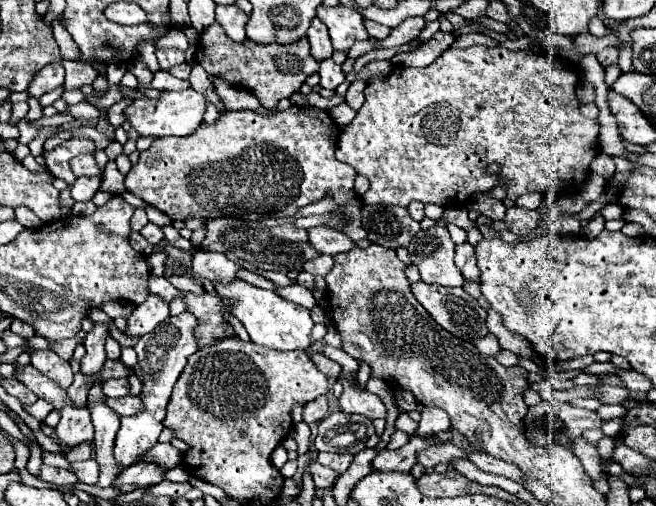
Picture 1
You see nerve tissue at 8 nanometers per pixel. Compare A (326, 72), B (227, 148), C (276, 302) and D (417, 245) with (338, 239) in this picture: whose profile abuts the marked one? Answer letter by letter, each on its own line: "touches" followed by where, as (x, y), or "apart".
A: apart
B: touches (347, 235)
C: apart
D: apart

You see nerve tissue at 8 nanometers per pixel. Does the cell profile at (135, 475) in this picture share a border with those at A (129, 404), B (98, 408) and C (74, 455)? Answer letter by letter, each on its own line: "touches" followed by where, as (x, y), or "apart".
A: apart
B: touches (116, 477)
C: apart

